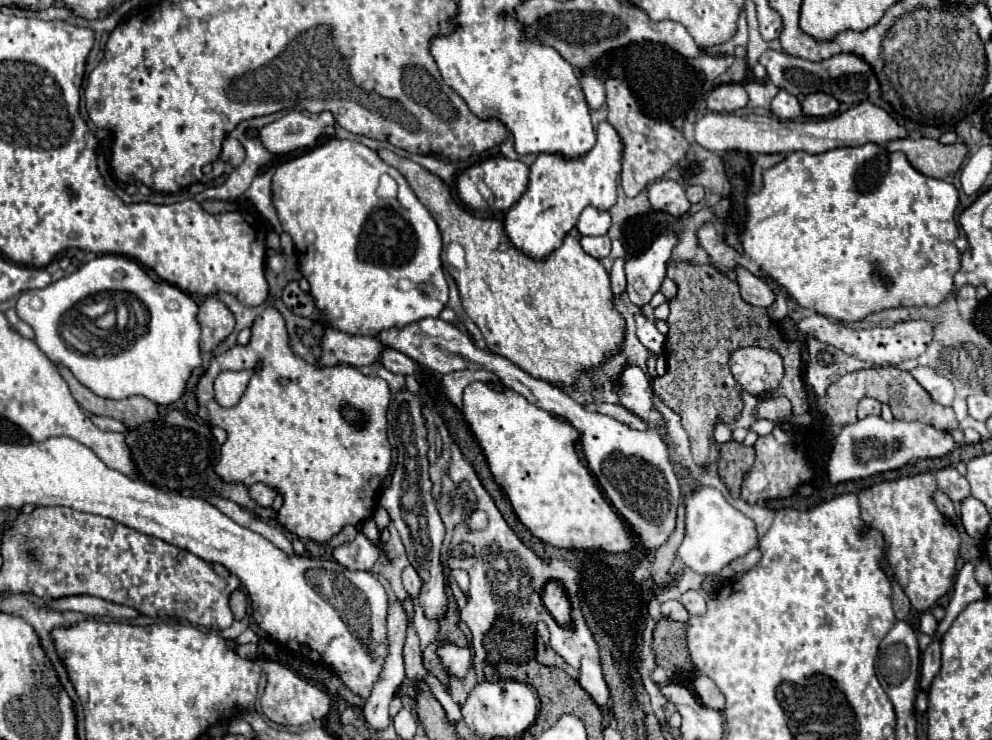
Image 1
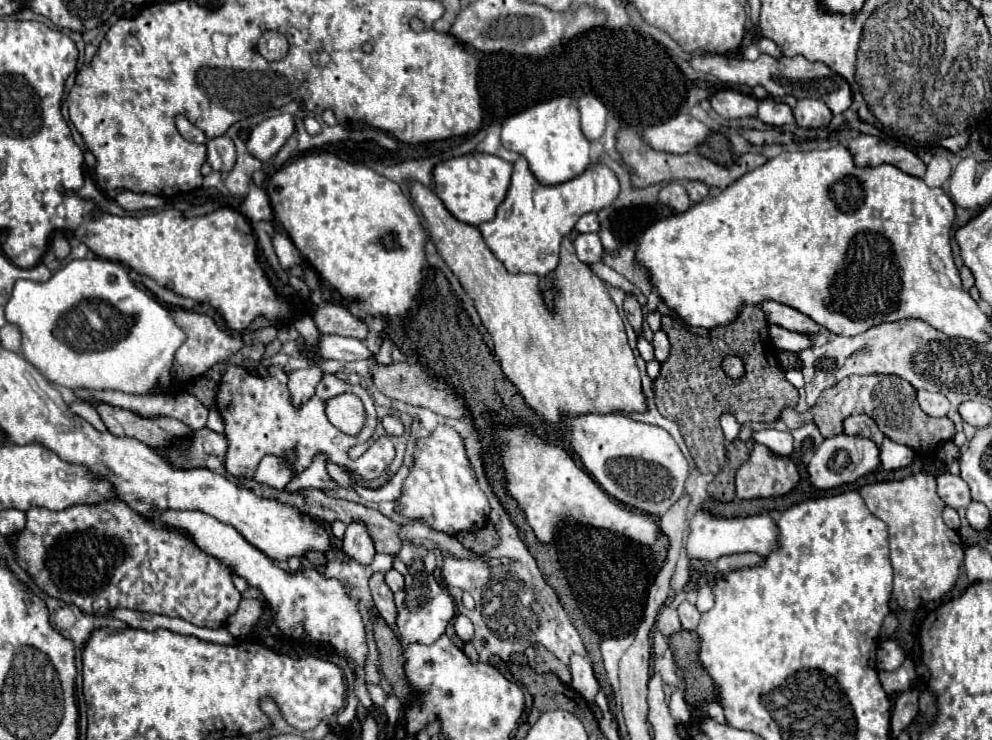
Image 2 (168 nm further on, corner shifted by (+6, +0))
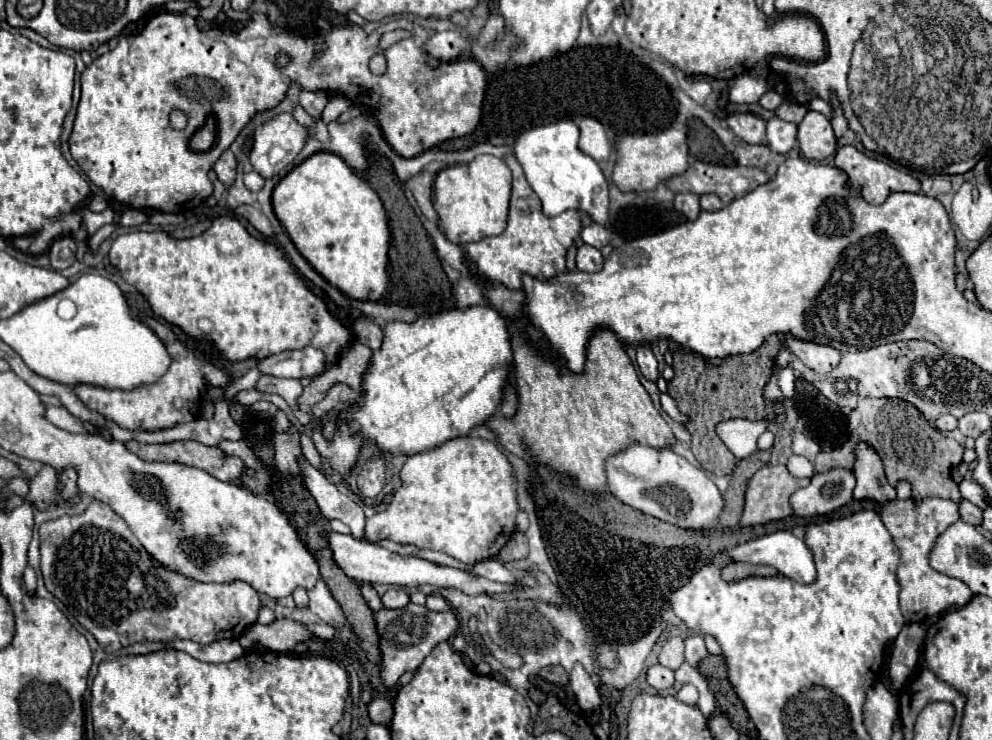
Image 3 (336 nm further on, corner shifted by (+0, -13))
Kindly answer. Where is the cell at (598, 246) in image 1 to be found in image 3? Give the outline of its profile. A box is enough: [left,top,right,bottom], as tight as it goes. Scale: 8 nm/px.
[577,245,603,271]

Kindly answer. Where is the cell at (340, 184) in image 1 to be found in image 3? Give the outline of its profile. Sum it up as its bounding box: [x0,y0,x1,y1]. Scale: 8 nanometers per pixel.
[273,153,391,301]

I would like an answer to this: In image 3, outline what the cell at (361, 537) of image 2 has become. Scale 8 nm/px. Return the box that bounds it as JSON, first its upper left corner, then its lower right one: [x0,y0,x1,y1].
[361,437,517,563]

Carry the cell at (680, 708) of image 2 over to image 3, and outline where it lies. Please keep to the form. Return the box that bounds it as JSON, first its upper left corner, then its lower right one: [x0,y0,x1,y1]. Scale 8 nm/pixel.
[675,685,697,705]

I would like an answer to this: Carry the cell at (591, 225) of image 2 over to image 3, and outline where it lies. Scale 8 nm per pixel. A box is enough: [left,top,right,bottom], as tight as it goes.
[581,225,611,249]

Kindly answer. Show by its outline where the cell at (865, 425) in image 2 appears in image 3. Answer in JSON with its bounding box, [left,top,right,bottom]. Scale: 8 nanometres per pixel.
[853,441,895,501]

